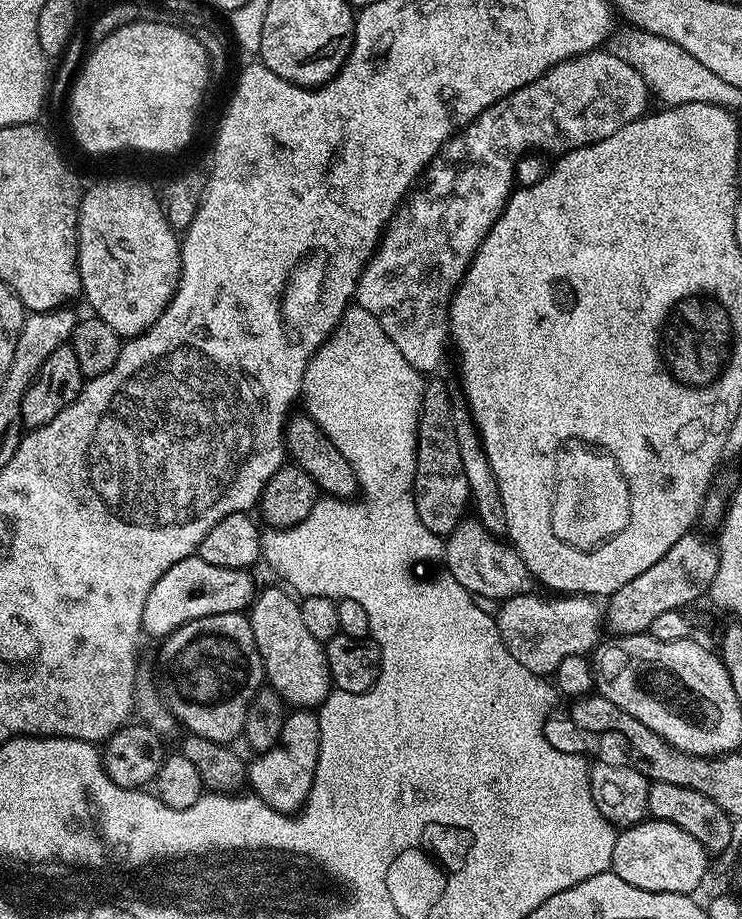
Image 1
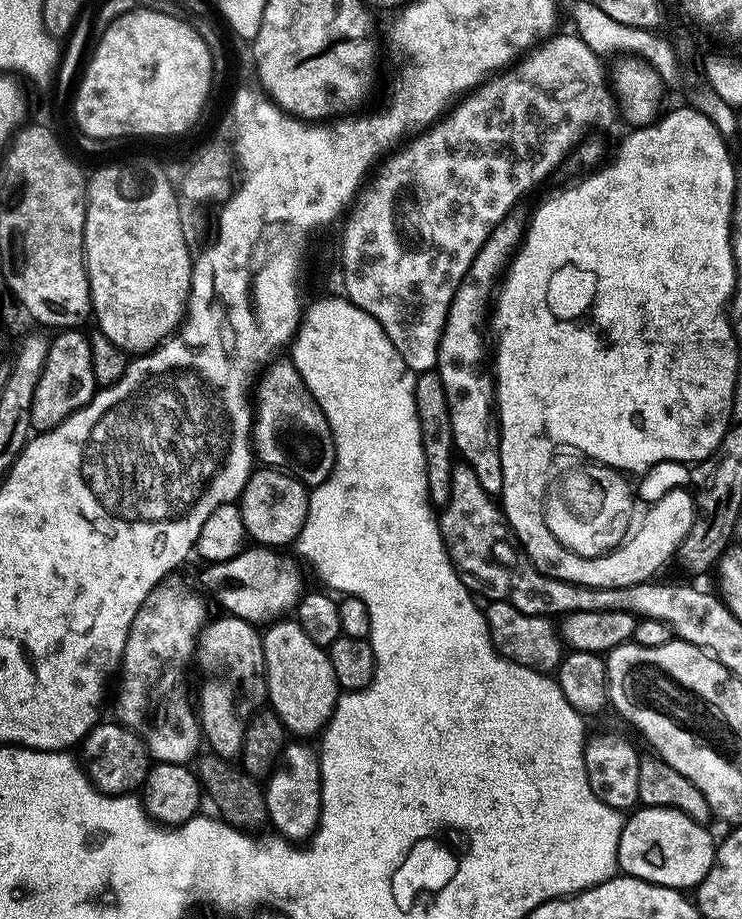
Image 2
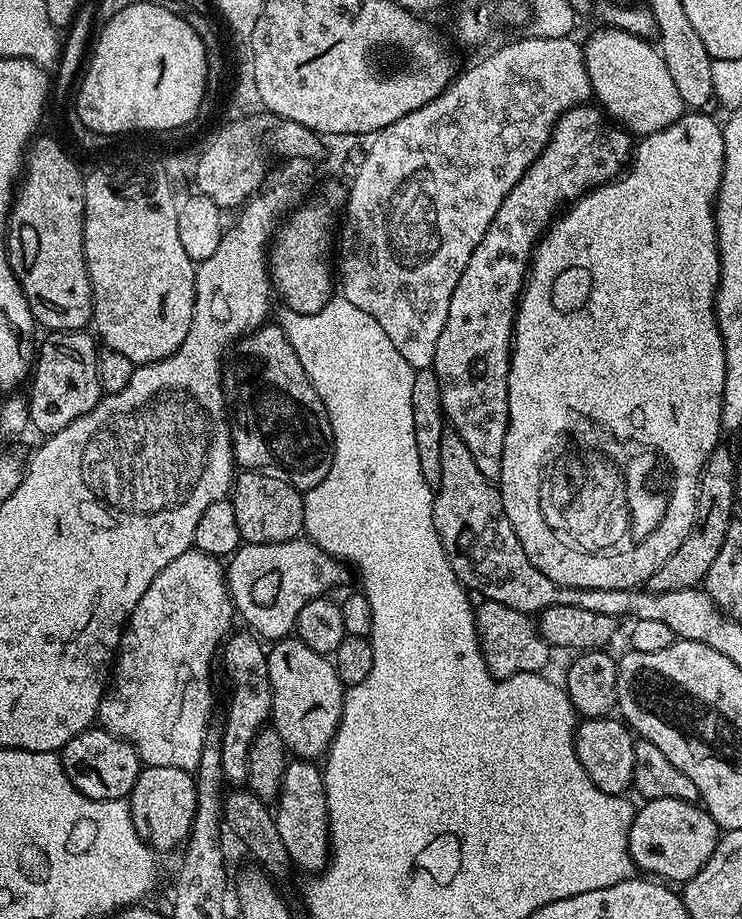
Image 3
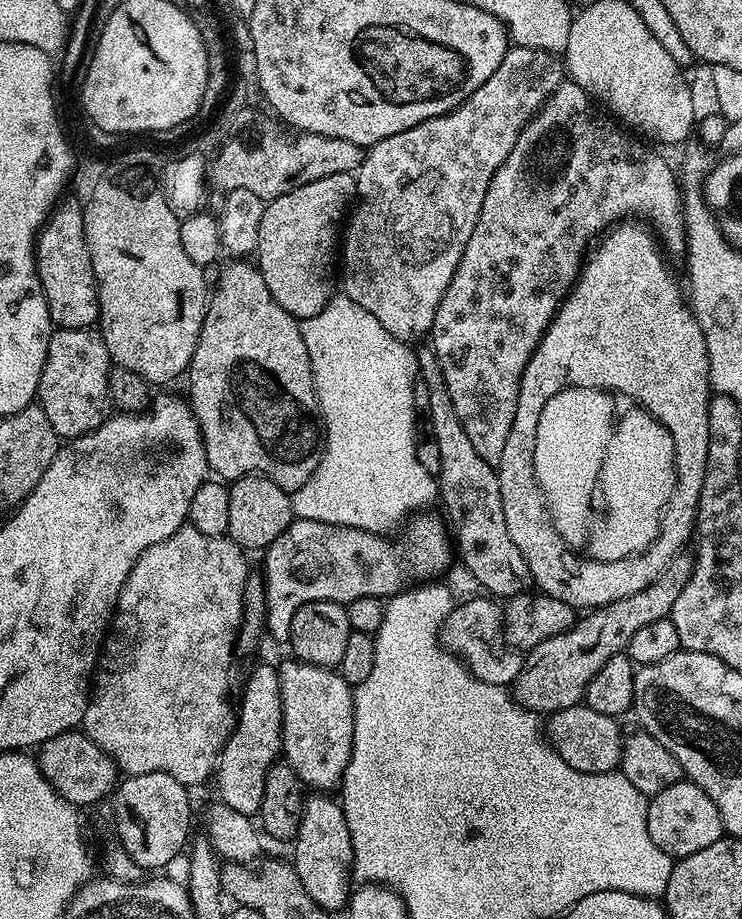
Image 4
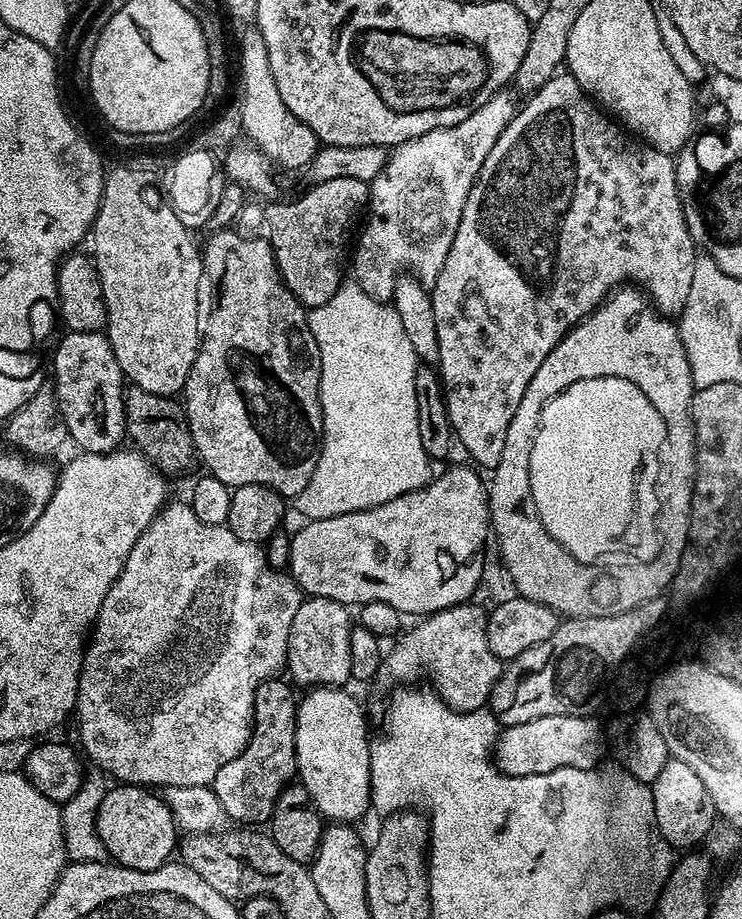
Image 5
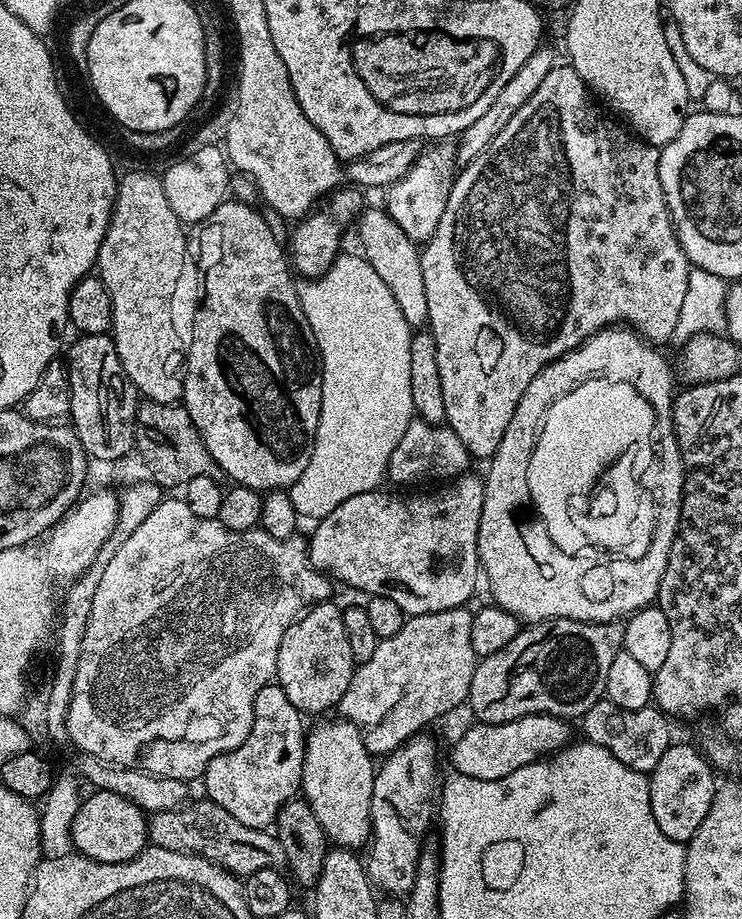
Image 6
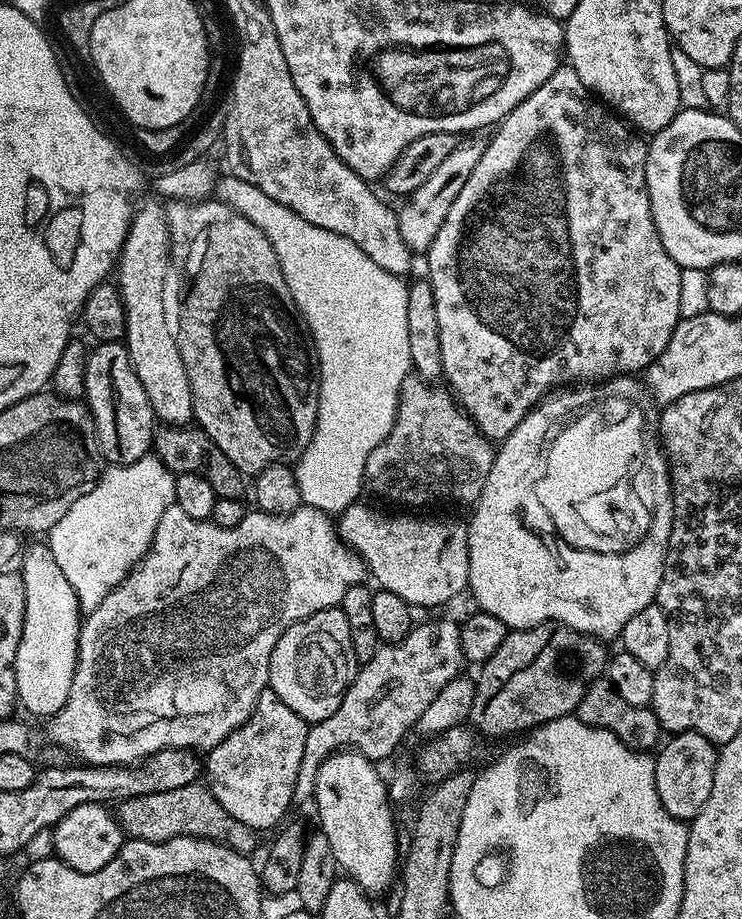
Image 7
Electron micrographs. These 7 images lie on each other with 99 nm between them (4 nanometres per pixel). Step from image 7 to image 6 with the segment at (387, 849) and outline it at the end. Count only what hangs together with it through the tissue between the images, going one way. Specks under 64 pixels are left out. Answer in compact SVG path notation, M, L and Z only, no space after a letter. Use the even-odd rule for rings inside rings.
M335 719L307 733L300 786L303 799L308 801L310 810L314 810L314 818L322 822L322 830L329 841L342 848L360 850L369 843L372 834L374 757L366 750L357 725L351 720Z

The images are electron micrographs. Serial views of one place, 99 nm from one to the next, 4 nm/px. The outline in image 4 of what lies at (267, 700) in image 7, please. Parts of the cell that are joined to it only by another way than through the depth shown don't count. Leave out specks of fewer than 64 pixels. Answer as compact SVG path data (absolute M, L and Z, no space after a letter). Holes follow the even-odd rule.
M275 663L260 664L244 684L244 693L240 696L240 704L238 700L238 711L234 716L234 727L214 768L214 781L220 791L219 803L230 806L230 810L238 810L238 814L255 817L259 813L266 774L281 755L283 738L280 673Z

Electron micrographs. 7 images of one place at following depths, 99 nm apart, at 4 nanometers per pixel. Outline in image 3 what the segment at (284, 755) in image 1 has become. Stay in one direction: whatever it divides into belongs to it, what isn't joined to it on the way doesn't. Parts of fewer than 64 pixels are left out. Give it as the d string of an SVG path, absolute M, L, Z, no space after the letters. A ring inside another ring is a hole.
M293 759L284 771L280 795L274 801L274 815L282 844L289 852L289 858L297 869L307 874L320 874L328 867L330 859L330 837L328 835L328 803L326 802L326 786L324 773L311 760Z

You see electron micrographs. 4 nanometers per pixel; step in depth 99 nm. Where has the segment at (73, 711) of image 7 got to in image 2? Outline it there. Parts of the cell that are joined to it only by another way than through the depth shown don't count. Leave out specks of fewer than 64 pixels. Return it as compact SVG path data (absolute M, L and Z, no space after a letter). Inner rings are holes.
M161 586L152 591L146 602L142 602L138 614L134 614L130 634L126 638L122 671L118 676L120 697L116 700L116 712L120 715L117 716L119 723L143 738L148 755L153 761L162 764L188 764L201 751L202 733L193 705L190 700L188 704L186 697L176 696L176 687L184 680L184 667L193 659L196 637L206 623L206 615L204 616L202 601L194 596L183 596L178 589L168 587Z

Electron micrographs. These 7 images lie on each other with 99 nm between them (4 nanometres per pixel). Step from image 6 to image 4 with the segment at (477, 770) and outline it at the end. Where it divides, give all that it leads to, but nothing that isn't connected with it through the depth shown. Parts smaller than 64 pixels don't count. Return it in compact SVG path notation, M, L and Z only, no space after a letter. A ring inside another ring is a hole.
M581 702L551 713L547 720L546 739L562 758L562 762L586 774L615 772L619 769L624 741L621 725L616 725L619 724L617 717L600 714Z

